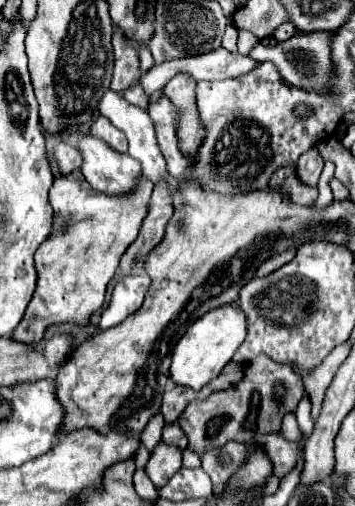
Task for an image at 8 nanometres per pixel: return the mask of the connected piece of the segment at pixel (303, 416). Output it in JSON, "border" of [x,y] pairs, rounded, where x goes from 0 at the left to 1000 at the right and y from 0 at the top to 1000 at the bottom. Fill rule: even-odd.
{"border":[[[851,785],[851,792],[839,796],[828,816],[834,816],[834,832],[839,832],[839,840],[845,840],[851,856],[856,856],[856,868],[845,872],[845,879],[856,879],[862,864],[879,856],[879,844],[885,844],[885,828],[873,820],[873,792],[868,792],[868,785]]]}

